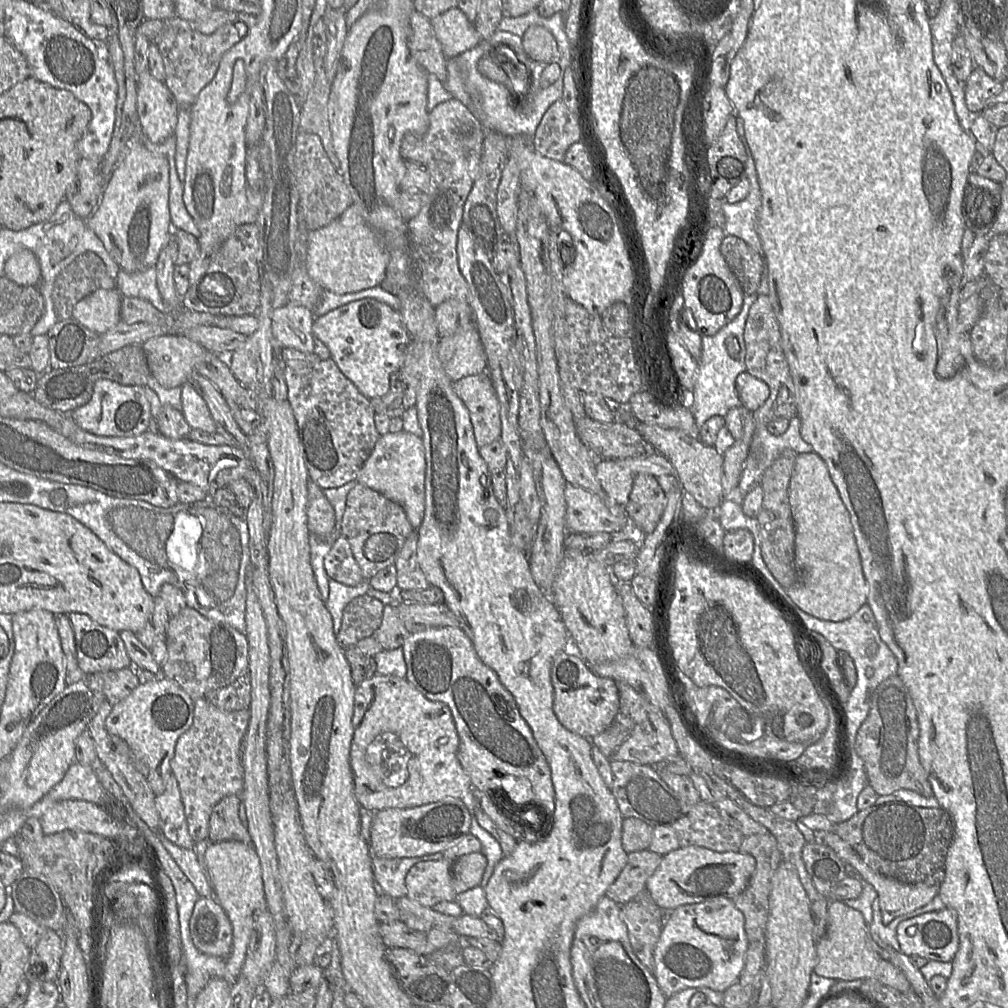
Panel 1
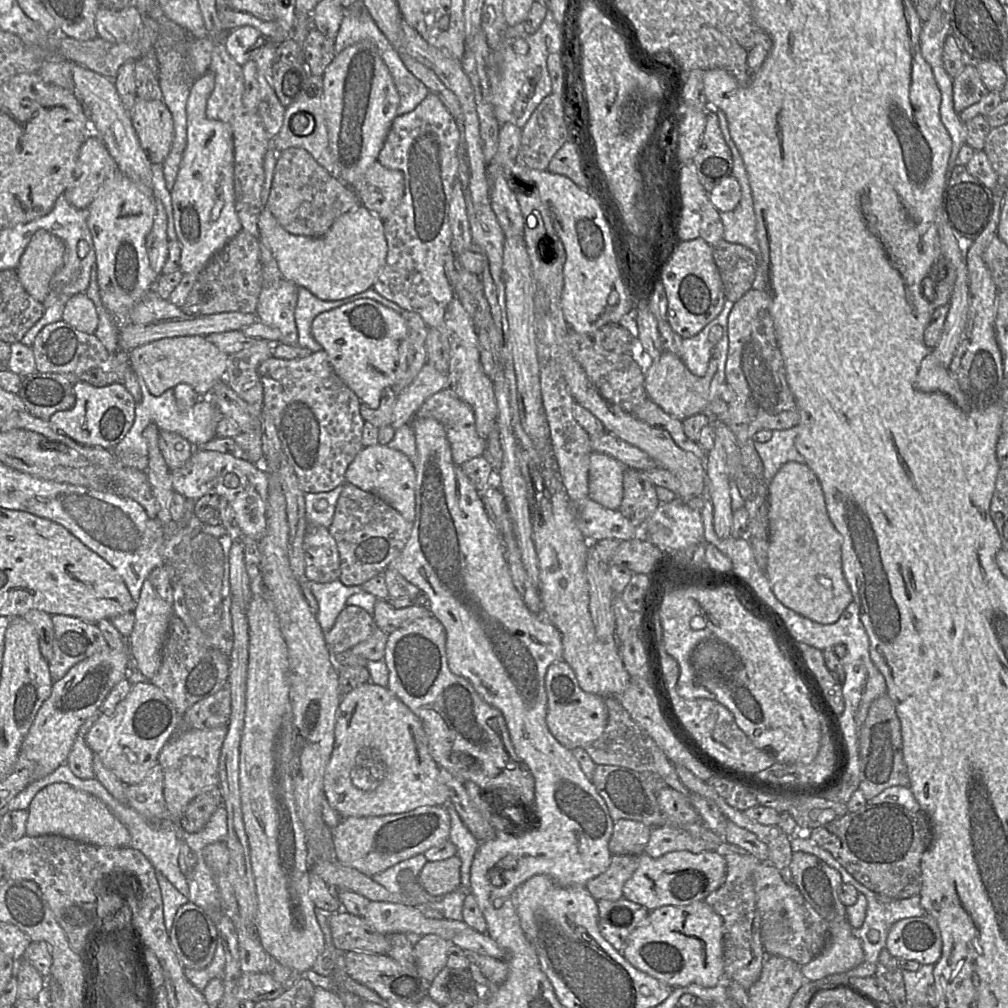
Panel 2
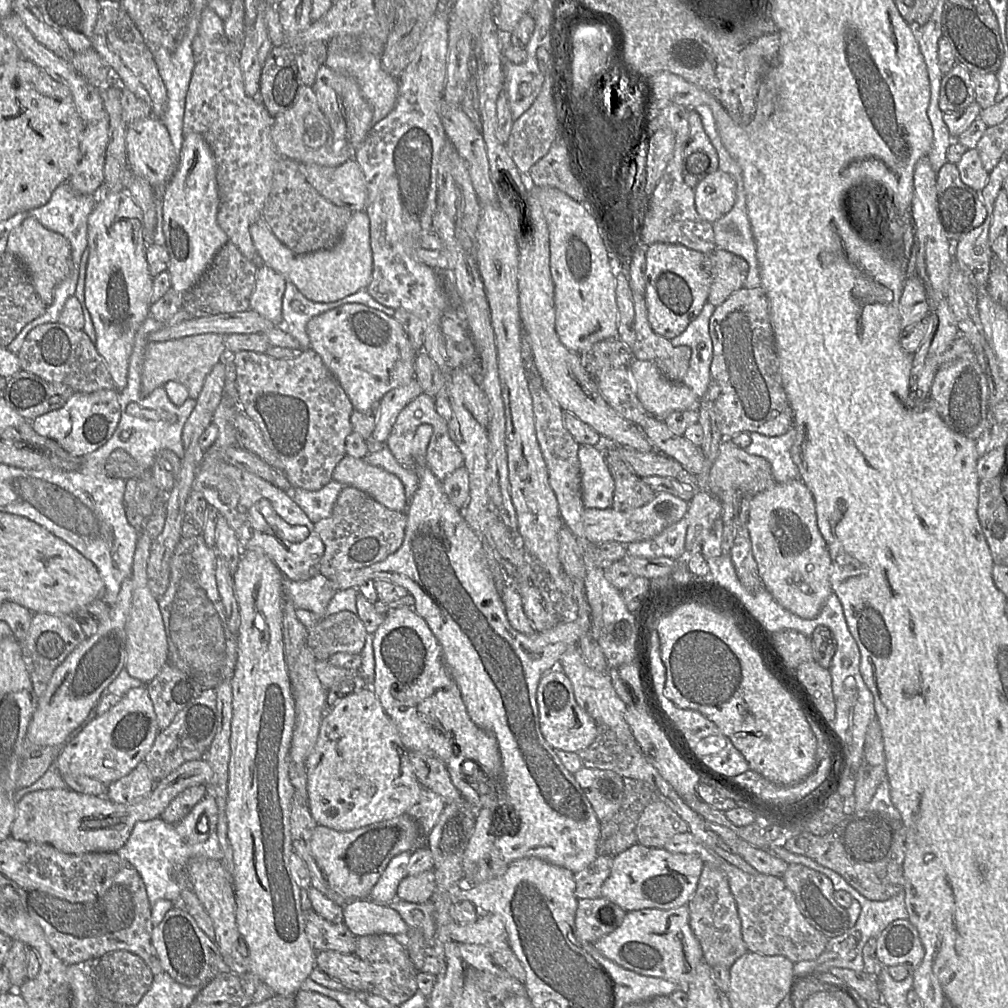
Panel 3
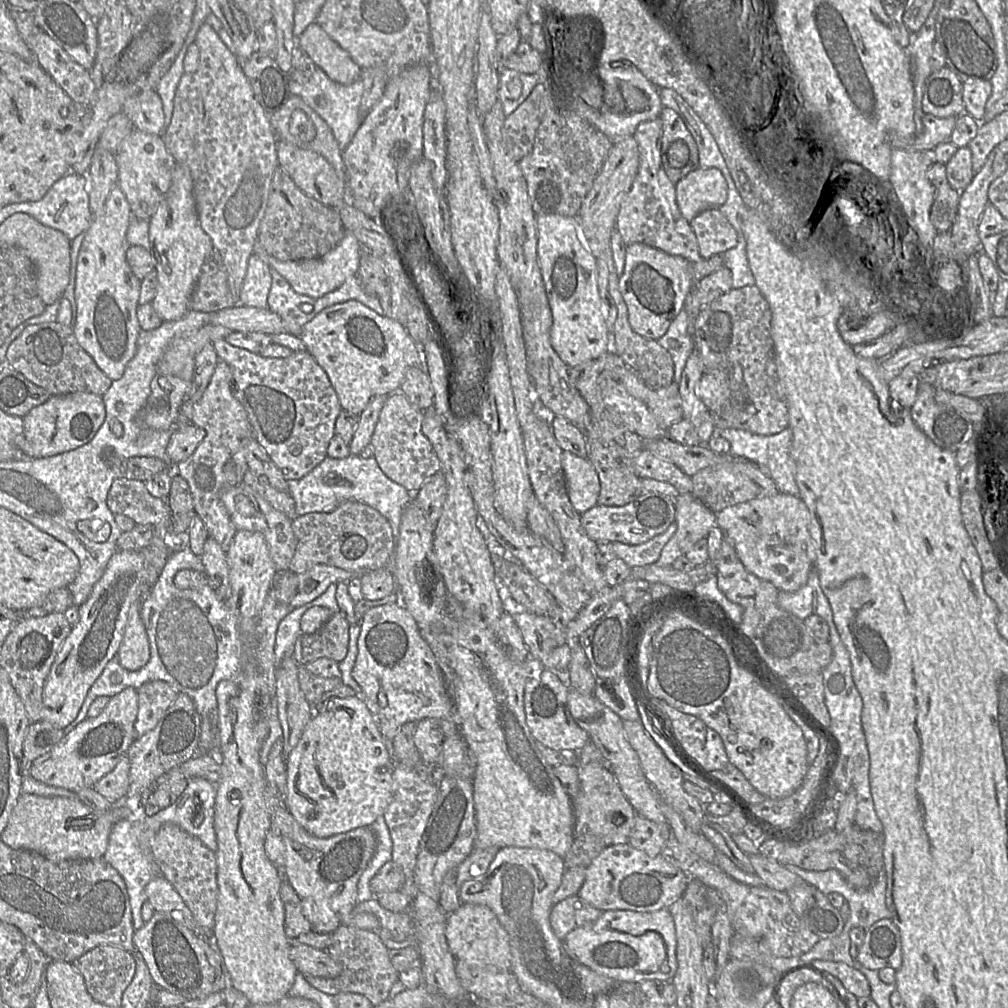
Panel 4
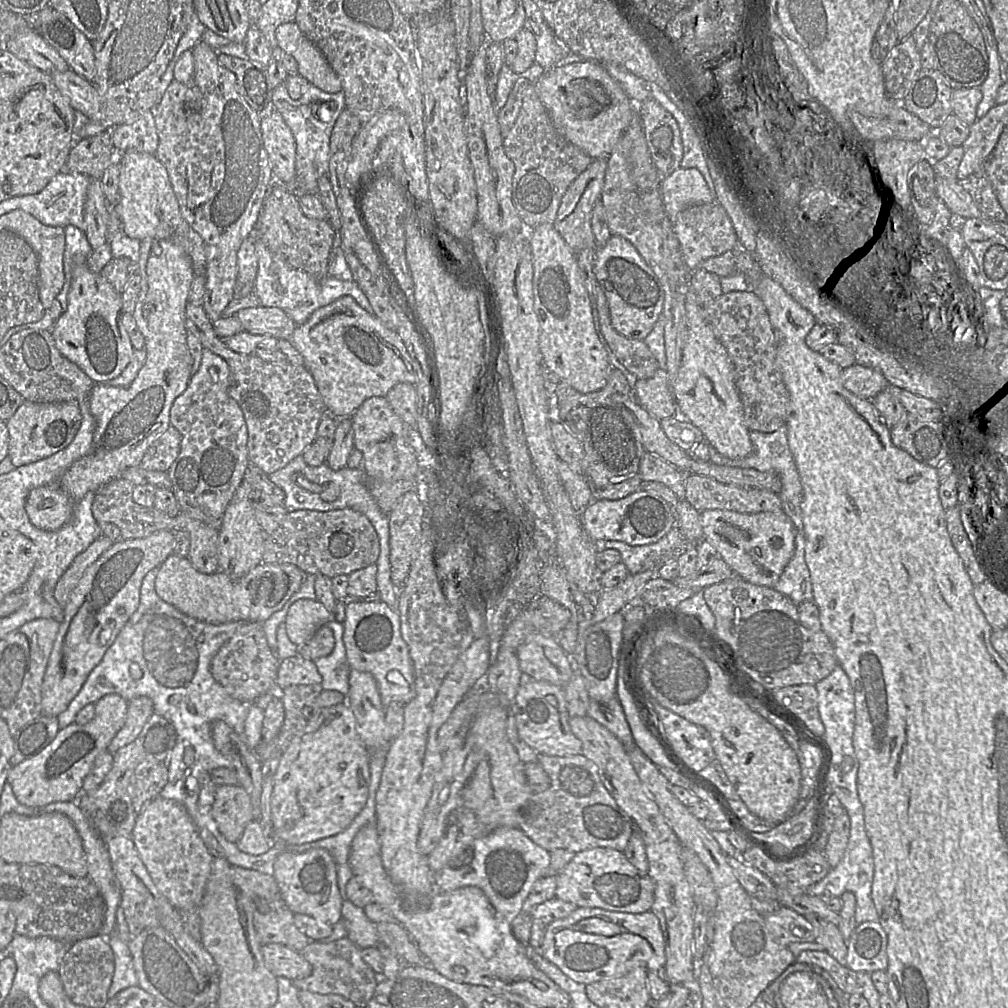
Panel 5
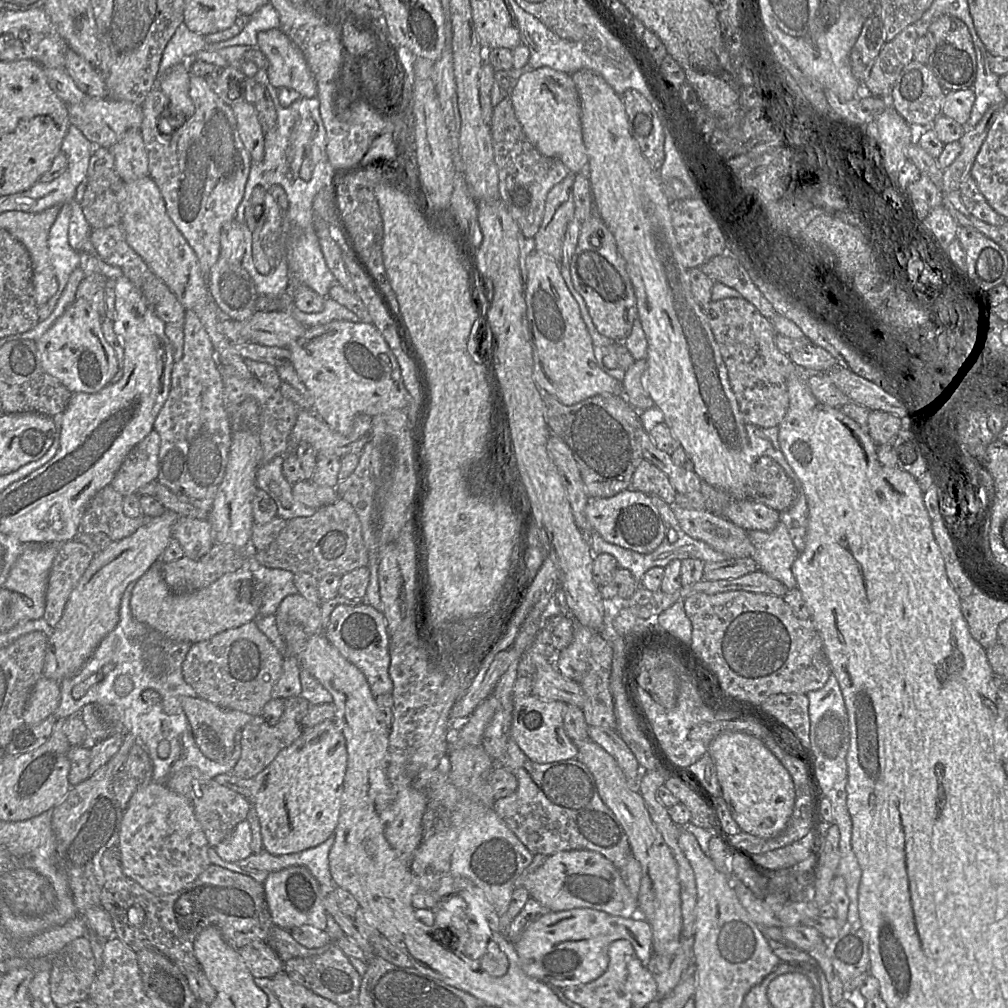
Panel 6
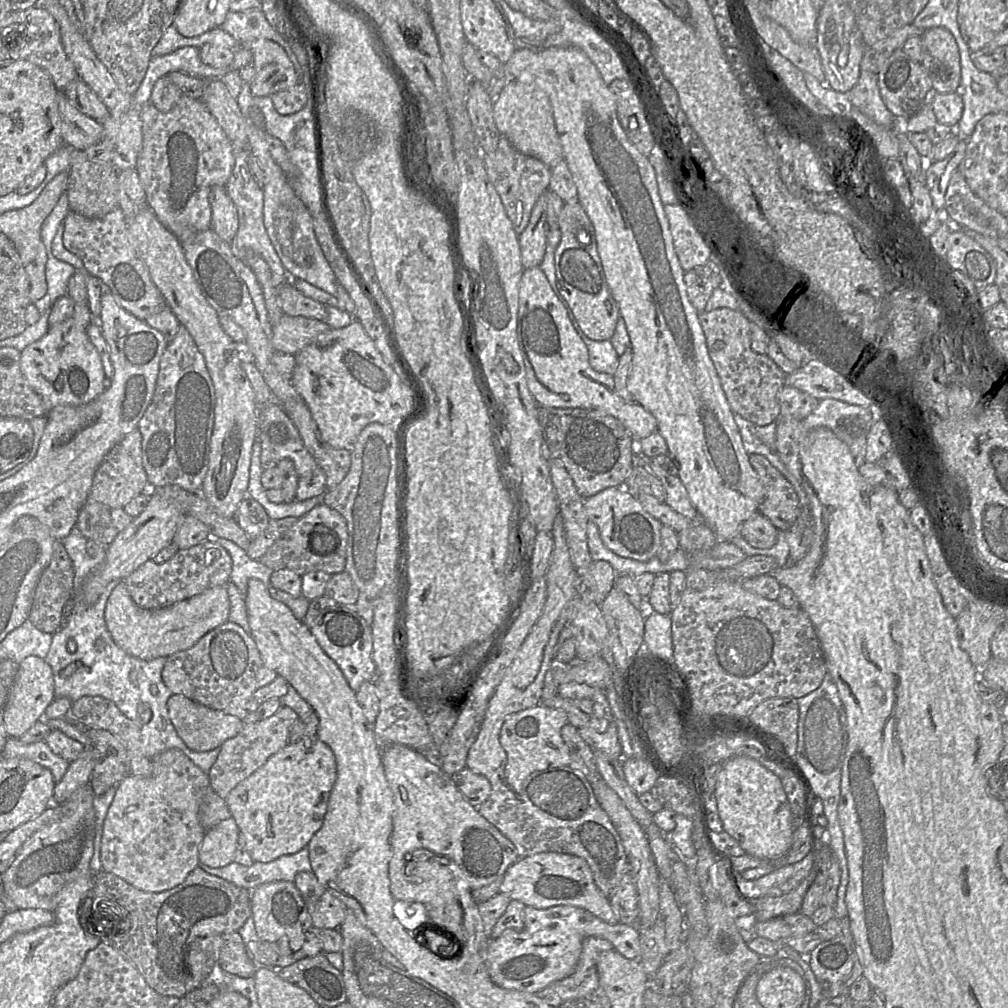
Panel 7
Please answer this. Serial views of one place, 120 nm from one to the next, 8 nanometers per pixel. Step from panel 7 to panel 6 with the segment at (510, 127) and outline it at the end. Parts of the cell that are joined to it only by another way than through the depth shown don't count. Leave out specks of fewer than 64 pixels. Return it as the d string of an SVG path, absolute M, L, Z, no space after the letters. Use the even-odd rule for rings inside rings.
M549 67L526 72L512 90L511 102L524 134L542 155L560 160L571 173L585 172L588 155L582 138L579 95L571 74Z

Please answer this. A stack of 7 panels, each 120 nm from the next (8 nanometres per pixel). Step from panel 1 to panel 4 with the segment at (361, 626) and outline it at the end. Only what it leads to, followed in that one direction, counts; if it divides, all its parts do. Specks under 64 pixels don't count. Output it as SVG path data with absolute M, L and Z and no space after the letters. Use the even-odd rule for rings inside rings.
M341 612L333 616L315 633L301 636L301 661L327 658L342 661L348 652L350 623Z

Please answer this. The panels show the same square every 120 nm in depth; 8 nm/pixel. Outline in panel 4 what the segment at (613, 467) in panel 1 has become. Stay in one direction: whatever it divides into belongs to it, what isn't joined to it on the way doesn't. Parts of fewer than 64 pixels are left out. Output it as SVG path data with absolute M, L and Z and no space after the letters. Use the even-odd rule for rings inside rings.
M563 451L561 464L569 499L579 514L598 505L599 476L588 458Z

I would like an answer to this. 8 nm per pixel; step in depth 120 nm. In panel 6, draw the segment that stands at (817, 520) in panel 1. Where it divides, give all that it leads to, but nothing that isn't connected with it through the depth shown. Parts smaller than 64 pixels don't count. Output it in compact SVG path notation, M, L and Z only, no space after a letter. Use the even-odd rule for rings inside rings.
M673 504L674 515L683 532L704 541L729 559L753 558L754 547L748 531L710 511L682 508Z

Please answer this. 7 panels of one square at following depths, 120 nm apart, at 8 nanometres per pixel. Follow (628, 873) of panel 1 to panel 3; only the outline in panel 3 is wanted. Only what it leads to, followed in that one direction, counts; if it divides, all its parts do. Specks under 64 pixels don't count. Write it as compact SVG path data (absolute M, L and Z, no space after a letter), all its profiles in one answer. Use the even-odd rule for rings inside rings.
M598 855L585 869L574 873L575 895L578 899L601 897L602 886L612 870L613 858L611 855Z

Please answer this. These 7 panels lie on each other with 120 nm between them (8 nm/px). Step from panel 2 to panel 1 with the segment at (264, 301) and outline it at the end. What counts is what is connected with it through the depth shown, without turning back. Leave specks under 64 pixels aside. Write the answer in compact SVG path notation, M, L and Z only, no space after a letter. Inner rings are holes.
M288 302L272 313L272 334L282 348L292 348L304 353L313 353L315 336L312 332L313 315L311 310L304 306Z

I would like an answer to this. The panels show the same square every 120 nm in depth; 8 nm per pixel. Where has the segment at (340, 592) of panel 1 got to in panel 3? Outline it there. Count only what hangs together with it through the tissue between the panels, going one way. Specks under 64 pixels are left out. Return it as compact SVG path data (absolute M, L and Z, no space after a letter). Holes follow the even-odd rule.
M317 575L306 581L287 579L284 584L284 598L296 610L309 610L317 617L317 623L326 615L330 600L337 593L335 584L329 578Z

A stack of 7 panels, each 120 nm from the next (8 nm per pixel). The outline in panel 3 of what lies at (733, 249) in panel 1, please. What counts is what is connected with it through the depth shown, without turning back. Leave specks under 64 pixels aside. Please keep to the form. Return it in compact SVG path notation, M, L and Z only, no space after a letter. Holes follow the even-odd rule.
M718 247L705 255L703 266L710 274L707 303L715 307L743 287L749 268L742 257Z

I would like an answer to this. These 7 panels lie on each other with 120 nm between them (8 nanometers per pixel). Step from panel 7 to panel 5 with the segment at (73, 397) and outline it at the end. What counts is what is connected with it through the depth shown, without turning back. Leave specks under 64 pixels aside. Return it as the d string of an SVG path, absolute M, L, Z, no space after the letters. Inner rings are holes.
M86 262L74 265L67 294L67 308L55 321L51 333L59 352L75 363L95 383L104 383L119 376L132 358L134 348L128 332L119 321L121 309L121 293L117 292L99 272L91 271Z

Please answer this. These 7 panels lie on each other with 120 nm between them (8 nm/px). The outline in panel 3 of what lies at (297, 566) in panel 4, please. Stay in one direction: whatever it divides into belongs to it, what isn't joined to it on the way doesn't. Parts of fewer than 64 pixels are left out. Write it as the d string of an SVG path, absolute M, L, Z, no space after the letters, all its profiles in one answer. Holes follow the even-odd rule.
M346 486L339 493L329 518L314 523L324 546L319 574L334 577L343 571L371 566L385 560L402 544L407 524L406 513L390 510L367 493Z

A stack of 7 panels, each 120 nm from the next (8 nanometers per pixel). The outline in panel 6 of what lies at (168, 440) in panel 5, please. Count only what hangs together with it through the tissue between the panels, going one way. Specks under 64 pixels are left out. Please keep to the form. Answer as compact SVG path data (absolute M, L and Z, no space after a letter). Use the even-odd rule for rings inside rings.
M151 431L128 453L110 485L124 497L157 479L160 437Z

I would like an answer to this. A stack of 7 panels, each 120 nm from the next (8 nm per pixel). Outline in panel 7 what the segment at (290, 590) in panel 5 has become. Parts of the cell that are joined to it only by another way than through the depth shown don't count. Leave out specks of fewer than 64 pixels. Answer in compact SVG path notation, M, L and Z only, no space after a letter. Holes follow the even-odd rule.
M120 581L111 590L105 607L105 623L115 643L127 654L152 660L187 650L205 634L229 619L230 600L226 585L216 586L171 606L148 610L139 607Z

